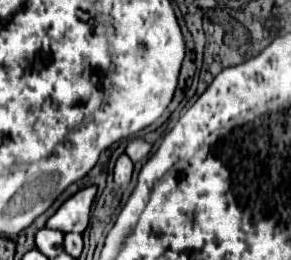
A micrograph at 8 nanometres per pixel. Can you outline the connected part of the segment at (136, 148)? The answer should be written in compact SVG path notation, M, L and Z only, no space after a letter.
M136 137L136 139L132 139L132 141L128 143L128 147L126 147L126 155L136 163L136 161L142 161L142 159L150 153L150 149L152 149L152 145L150 145L148 141Z

